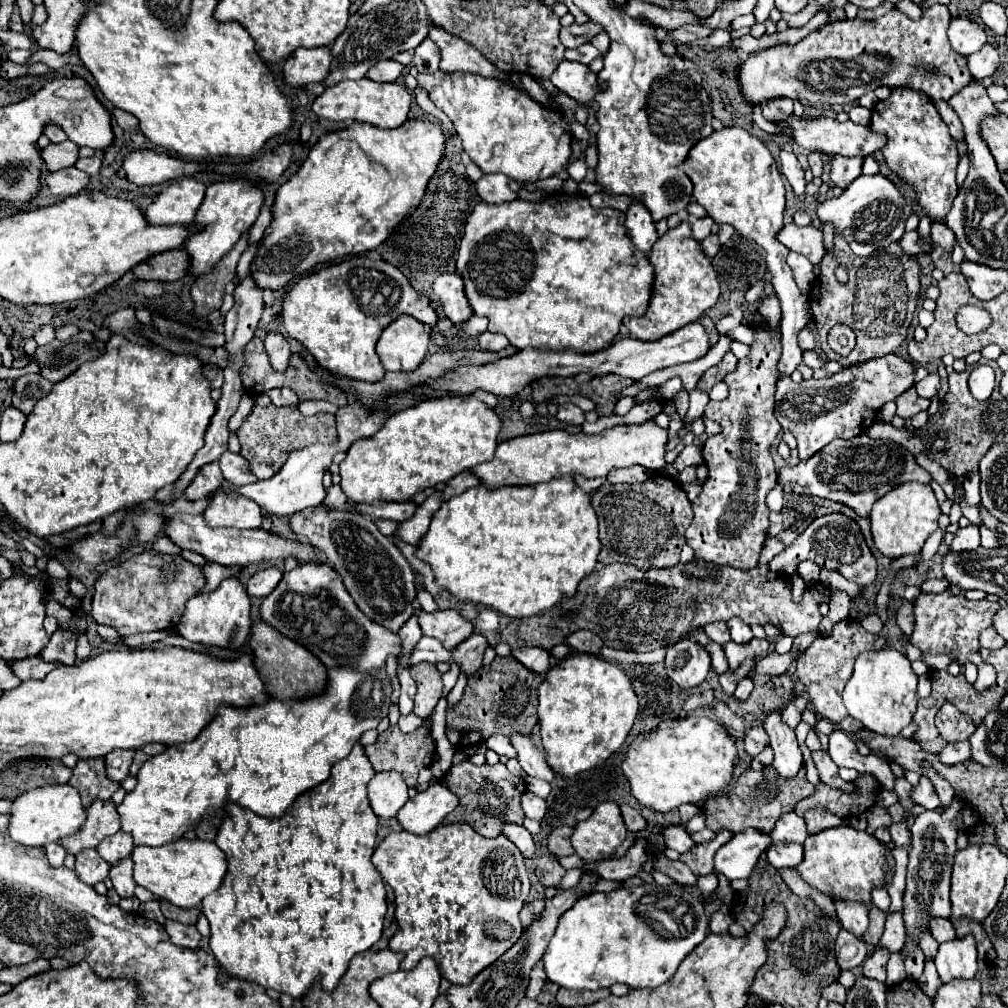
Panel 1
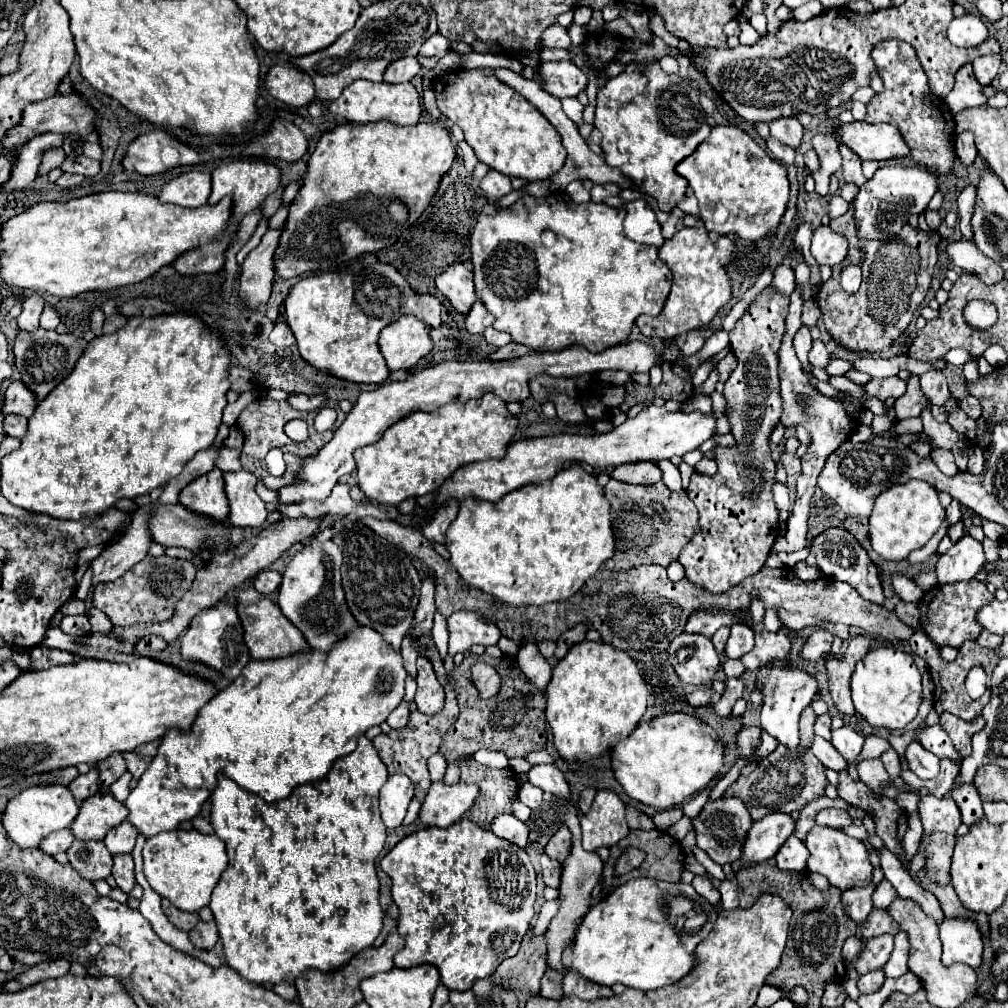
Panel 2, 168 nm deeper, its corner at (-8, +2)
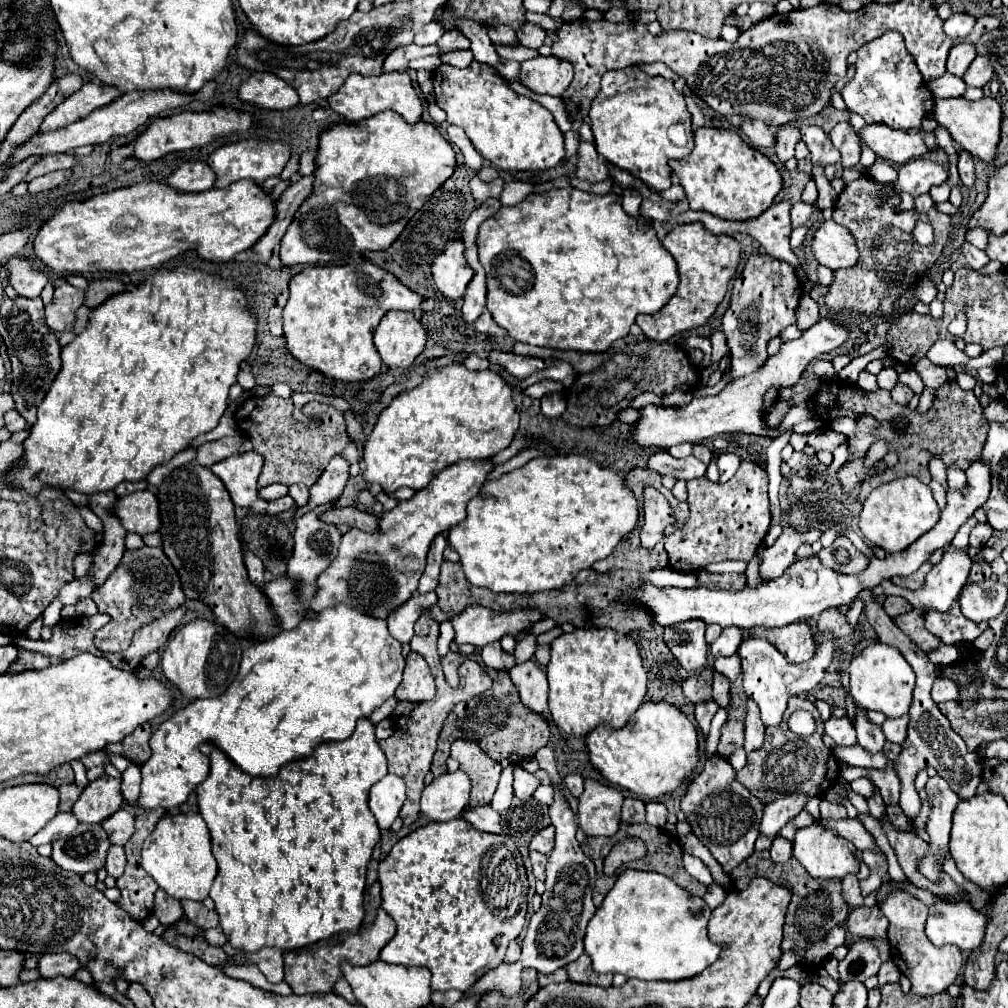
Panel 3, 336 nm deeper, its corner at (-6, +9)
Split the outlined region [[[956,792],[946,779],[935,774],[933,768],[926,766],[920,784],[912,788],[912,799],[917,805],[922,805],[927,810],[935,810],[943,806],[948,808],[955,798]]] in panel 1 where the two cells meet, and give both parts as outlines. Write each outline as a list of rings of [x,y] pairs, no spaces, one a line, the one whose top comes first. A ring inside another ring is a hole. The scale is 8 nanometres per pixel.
[[[926,766],[923,776],[928,777],[930,781],[932,781],[934,787],[936,788],[936,793],[938,794],[941,806],[944,808],[950,807],[956,794],[950,783],[948,783],[946,779],[939,777],[938,774],[935,774],[933,768],[930,766]]]
[[[921,776],[920,784],[912,788],[912,799],[927,810],[941,807],[936,788],[928,777]]]

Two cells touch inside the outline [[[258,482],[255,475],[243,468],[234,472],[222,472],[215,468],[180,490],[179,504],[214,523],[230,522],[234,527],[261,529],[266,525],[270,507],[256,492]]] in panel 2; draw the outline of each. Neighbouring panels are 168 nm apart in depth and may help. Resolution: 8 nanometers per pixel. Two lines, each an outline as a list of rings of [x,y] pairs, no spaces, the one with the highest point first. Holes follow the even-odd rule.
[[[212,469],[180,490],[179,504],[193,514],[208,518],[211,522],[229,522],[229,502],[225,481],[220,469]]]
[[[250,471],[223,472],[225,492],[229,502],[229,522],[234,527],[261,529],[270,511],[256,487],[259,479]]]

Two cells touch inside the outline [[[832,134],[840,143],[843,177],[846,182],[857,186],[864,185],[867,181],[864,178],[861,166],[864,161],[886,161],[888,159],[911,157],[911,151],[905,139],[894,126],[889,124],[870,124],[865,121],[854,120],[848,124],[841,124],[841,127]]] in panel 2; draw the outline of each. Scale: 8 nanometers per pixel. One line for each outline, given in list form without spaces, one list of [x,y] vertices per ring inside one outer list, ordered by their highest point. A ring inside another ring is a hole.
[[[854,120],[841,124],[832,134],[840,144],[852,149],[863,162],[911,157],[905,139],[889,124],[870,124]]]
[[[840,144],[840,153],[842,158],[841,172],[846,182],[857,186],[864,185],[867,179],[864,178],[861,164],[863,161],[849,149],[847,145]]]

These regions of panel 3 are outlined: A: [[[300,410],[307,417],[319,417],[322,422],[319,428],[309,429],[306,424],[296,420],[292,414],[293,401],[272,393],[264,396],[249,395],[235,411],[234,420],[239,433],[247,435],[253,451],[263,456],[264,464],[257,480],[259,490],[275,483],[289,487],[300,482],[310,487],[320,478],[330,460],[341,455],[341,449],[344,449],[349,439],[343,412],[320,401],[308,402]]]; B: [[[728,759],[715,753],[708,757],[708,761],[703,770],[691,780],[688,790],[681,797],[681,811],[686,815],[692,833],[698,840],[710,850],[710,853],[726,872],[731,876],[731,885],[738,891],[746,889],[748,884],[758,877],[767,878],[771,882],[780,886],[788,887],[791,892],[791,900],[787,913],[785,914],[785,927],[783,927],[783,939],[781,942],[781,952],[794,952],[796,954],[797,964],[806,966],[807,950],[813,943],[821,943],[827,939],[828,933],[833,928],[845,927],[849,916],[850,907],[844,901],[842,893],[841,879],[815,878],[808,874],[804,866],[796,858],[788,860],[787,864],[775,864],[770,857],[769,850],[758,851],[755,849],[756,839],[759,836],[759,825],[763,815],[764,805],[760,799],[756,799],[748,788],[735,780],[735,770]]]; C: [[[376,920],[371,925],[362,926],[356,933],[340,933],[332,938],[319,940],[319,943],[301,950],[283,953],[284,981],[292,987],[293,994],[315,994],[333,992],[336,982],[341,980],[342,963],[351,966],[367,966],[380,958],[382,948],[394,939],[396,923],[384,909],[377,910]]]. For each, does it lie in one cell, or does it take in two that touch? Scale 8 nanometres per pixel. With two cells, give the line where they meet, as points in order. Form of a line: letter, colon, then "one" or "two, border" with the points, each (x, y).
A: one
B: two, border (756, 850), (742, 861), (729, 872)
C: one

